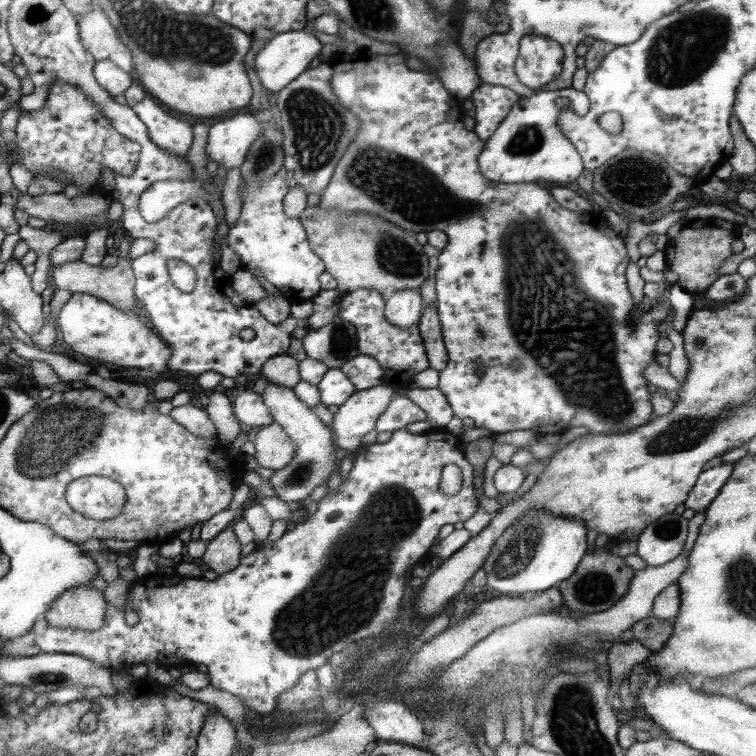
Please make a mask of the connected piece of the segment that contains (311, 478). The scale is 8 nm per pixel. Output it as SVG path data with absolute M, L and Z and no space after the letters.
M269 383L261 396L269 408L273 422L283 428L286 436L295 446L292 460L289 460L282 468L275 470L274 474L267 478L268 482L280 500L287 503L300 503L301 500L310 496L316 486L327 483L328 478L336 470L337 448L334 448L332 432L318 420L318 416L308 408L308 405L300 401L293 388Z

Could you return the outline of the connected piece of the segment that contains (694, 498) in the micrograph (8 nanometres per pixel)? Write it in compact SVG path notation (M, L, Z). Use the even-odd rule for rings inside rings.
M719 464L710 470L703 470L693 484L692 490L688 493L688 498L683 502L688 510L696 513L704 513L711 500L716 498L725 480L728 480L732 472L733 464Z

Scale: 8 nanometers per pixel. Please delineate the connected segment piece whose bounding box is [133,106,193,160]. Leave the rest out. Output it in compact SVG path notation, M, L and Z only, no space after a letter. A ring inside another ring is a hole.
M134 106L136 115L147 129L151 140L160 148L188 160L188 150L192 146L192 126L164 112L160 106Z

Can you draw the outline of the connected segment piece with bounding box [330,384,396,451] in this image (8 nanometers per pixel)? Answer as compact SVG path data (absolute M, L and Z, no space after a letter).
M393 384L376 385L352 394L334 414L330 425L336 435L338 450L355 451L362 437L376 428L380 415L396 396Z

